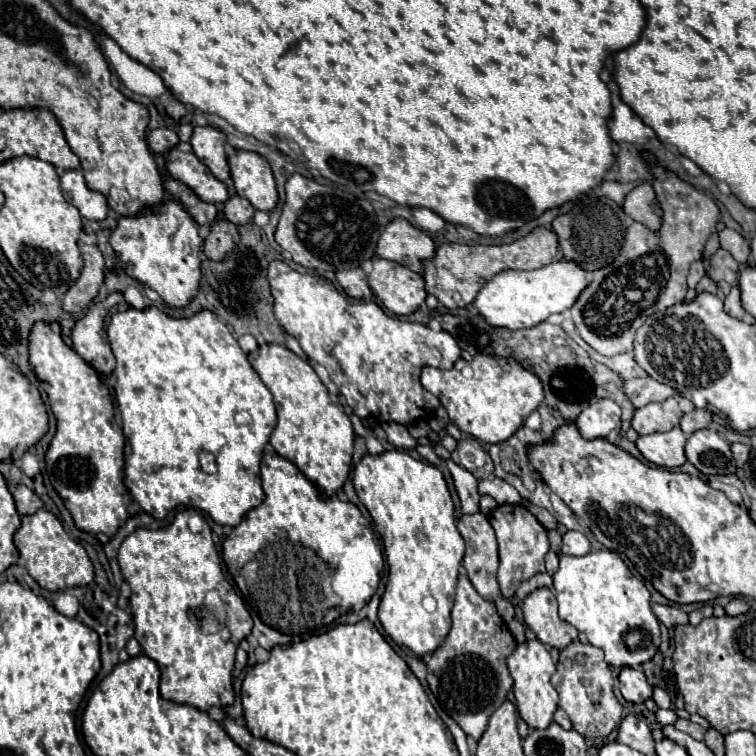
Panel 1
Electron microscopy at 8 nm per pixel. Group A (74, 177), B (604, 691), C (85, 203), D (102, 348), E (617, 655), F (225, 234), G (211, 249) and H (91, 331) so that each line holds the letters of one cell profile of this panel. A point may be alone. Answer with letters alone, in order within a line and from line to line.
A C
B
D H
E
F G

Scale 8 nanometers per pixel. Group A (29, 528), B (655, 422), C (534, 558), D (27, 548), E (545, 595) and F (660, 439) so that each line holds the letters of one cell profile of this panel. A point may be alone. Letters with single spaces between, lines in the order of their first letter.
A D
B
C
E
F

